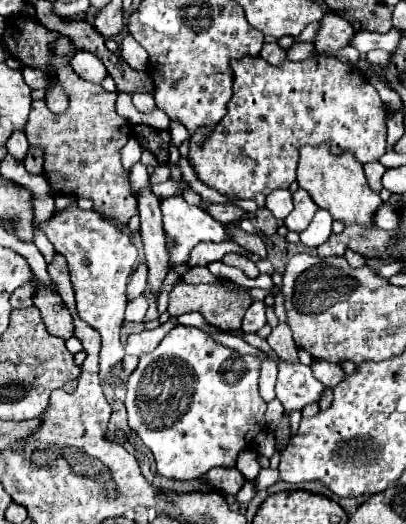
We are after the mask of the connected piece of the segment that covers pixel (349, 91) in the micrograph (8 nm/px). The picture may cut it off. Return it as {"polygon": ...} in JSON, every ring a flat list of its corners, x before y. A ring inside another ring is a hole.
{"polygon":[[313,54,307,60,301,62,291,62,291,60,283,60,279,66,269,64,267,60,263,60,261,56,247,56,247,58,239,58,231,62,231,72,233,72,233,96,227,104,227,114,215,124,215,128,211,132,197,128,191,136,189,136,189,162,197,174,197,178,209,186,215,188,217,192,225,194,225,196,233,196,233,198,255,198,257,194,269,196,273,190,277,188,289,188,291,182,295,182,295,168,297,168,297,160,299,160,299,148,309,144,309,146,319,146,319,144,327,144,331,148,333,154,341,154,341,152,351,152,355,156,357,162,365,164,365,162,375,162,385,154,385,140,387,140,387,108,381,102,377,90,371,86,371,82,363,76,363,72,353,66,353,64,345,64,341,60,337,60,335,56,325,56,325,54]]}

